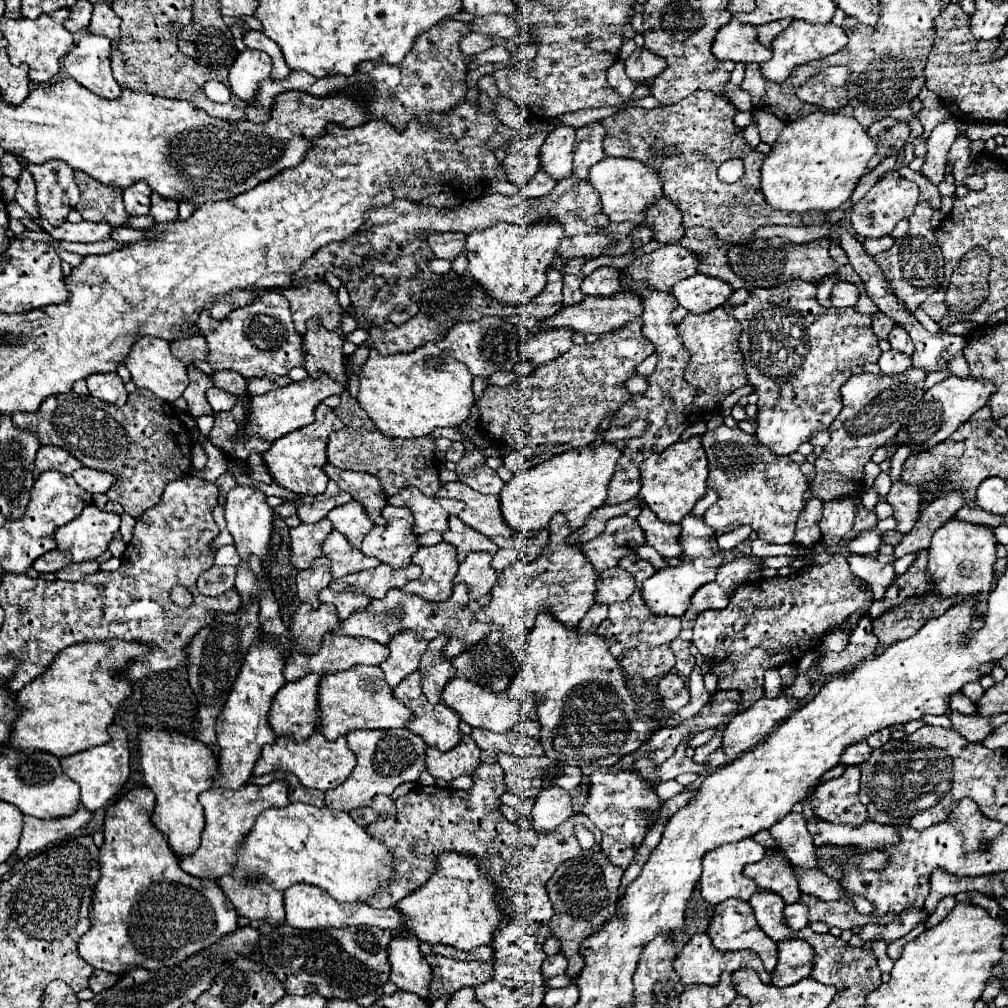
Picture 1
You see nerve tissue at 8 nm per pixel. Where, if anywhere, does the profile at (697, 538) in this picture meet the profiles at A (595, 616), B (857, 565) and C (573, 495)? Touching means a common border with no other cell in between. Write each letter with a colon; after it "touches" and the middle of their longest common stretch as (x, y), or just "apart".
A: apart
B: apart
C: apart

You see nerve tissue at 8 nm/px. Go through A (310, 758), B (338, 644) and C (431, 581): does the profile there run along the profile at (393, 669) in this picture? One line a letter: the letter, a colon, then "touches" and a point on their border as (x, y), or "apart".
A: apart
B: touches (387, 657)
C: apart

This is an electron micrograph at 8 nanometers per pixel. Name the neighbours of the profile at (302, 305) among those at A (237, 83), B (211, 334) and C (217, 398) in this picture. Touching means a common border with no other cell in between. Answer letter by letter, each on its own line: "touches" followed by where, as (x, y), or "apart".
A: apart
B: touches (291, 312)
C: apart

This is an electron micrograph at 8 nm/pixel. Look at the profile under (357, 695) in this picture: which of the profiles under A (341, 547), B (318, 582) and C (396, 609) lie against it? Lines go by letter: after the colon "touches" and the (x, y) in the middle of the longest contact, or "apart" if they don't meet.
A: apart
B: apart
C: apart

